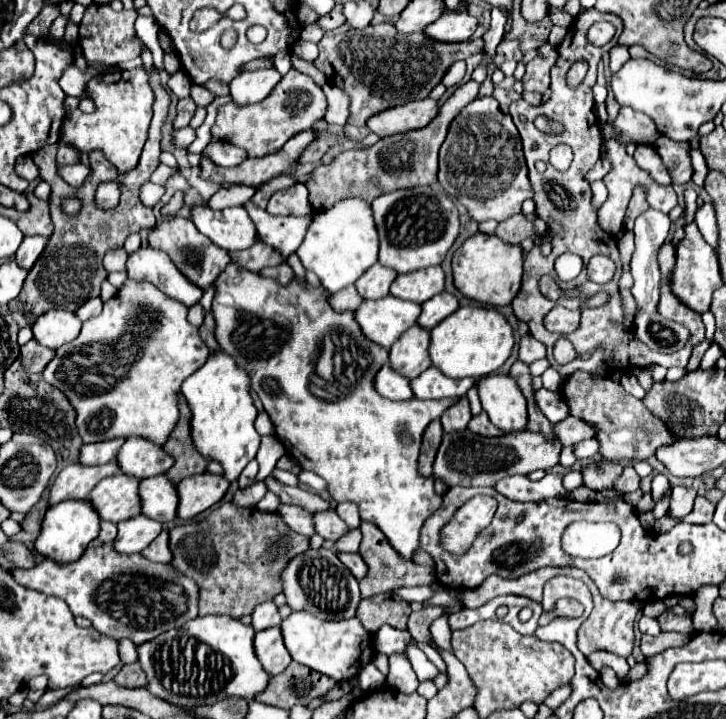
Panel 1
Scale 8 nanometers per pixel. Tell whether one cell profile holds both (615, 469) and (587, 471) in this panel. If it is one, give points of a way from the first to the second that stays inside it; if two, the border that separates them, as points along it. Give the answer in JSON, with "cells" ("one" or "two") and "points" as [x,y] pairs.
{"cells":"one","points":[[601,477]]}

